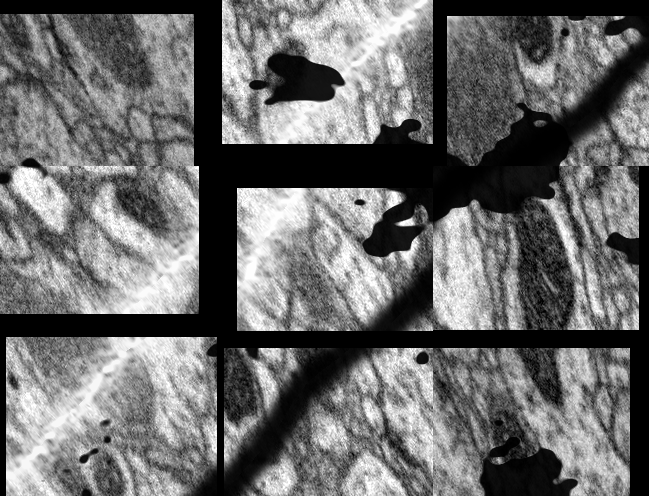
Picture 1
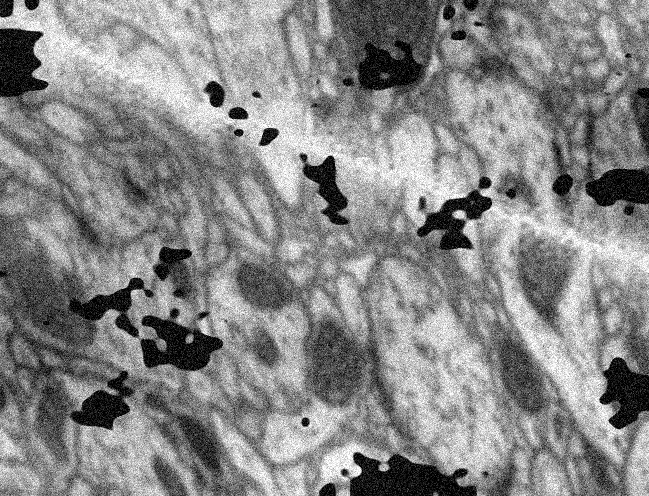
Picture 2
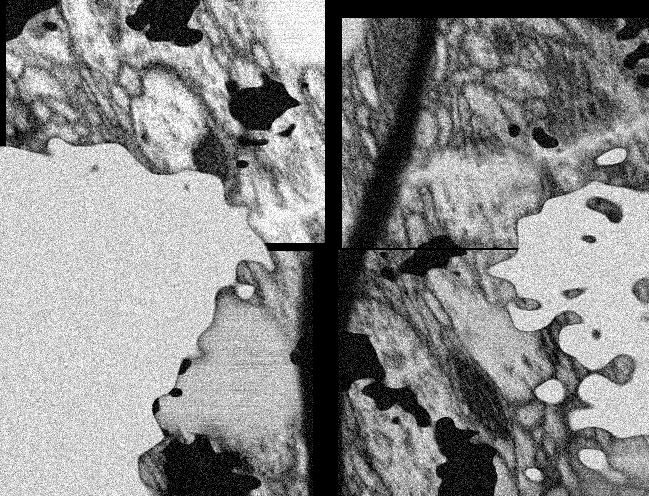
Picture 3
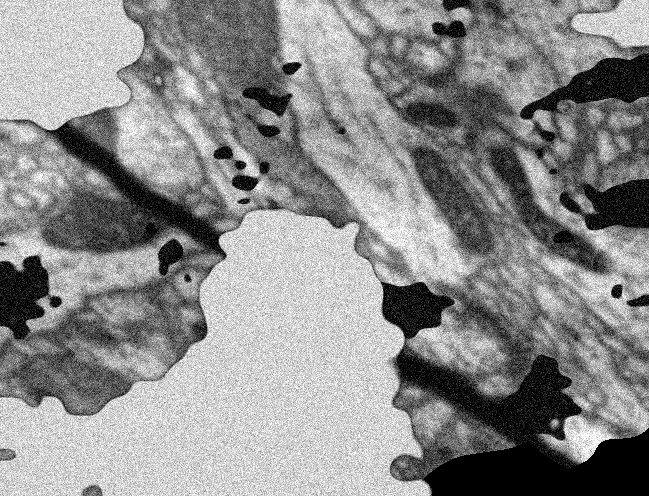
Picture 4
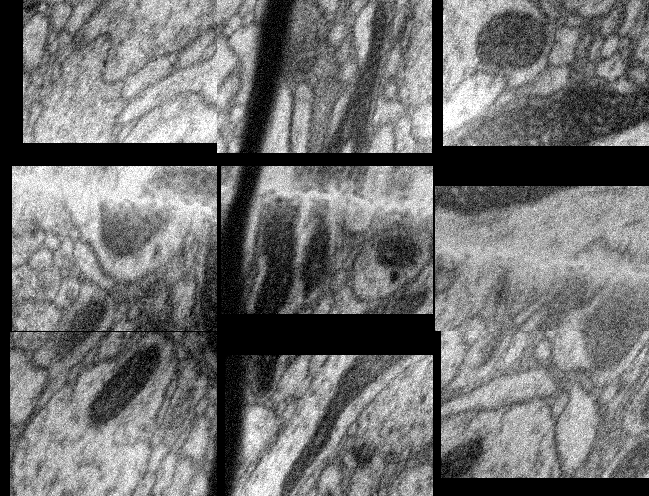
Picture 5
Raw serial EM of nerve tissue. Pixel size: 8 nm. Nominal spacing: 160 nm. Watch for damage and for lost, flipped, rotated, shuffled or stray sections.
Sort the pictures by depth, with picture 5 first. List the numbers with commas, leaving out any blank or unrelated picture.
5, 4, 1, 2, 3

